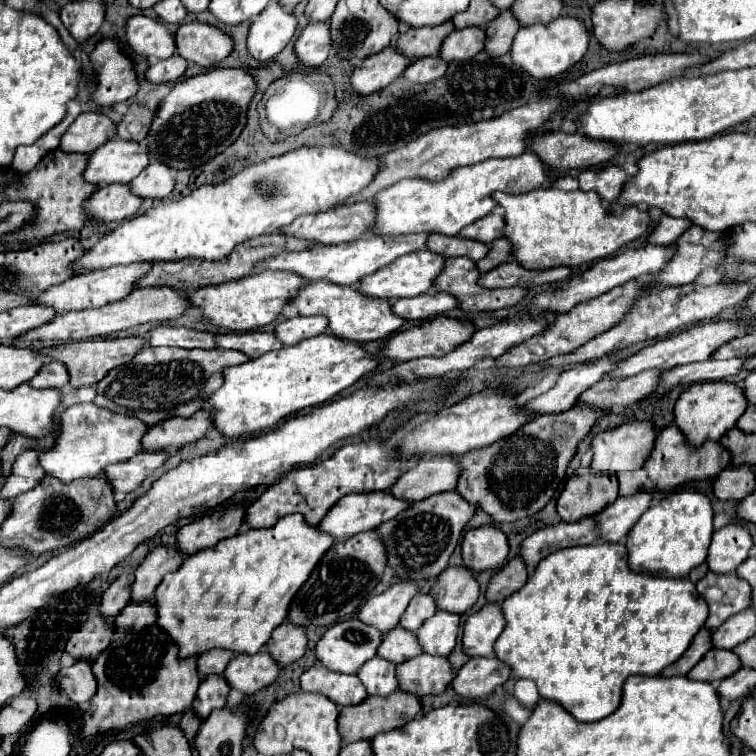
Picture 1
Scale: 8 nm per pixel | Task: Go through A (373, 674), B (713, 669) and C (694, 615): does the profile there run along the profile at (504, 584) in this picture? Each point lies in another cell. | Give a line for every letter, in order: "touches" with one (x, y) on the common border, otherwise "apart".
A: apart
B: apart
C: touches (517, 589)

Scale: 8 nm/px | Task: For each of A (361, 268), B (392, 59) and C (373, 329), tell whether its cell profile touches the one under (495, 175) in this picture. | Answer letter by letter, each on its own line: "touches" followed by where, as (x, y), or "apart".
A: touches (400, 234)
B: apart
C: apart

